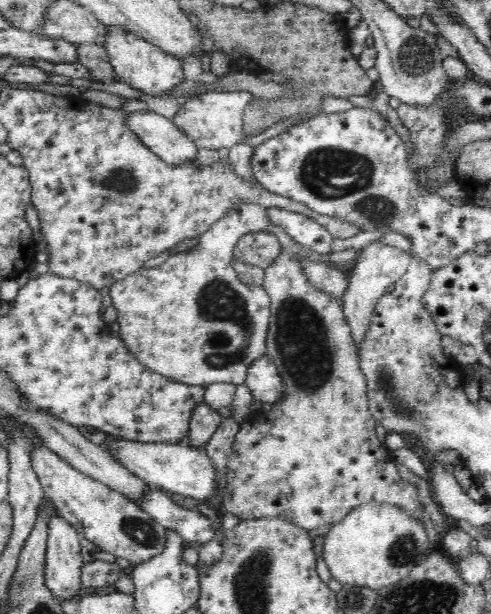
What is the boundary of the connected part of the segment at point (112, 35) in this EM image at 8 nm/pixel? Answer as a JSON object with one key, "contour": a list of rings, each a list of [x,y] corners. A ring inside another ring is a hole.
{"contour":[[[108,27],[108,37],[104,47],[119,80],[141,94],[165,98],[172,95],[170,92],[186,79],[183,63],[179,59],[151,46],[151,43],[143,39],[135,38],[135,35],[123,34],[117,27]]]}

